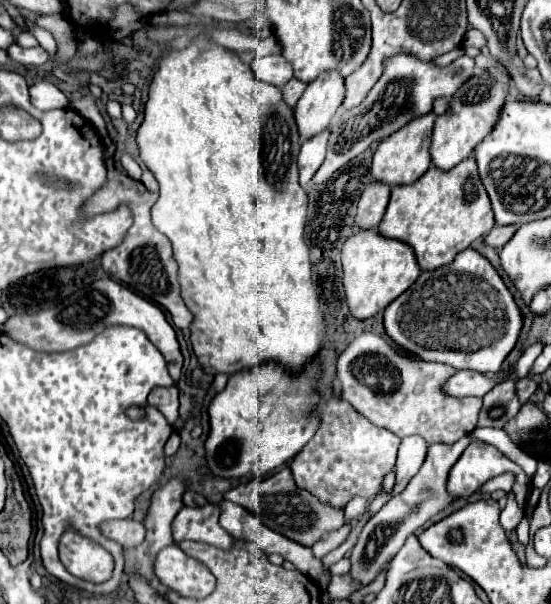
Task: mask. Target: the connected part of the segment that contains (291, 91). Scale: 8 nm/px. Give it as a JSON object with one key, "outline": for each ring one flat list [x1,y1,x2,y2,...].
{"outline":[[291,78,281,90,283,90,283,98,289,102,289,104,297,104,297,100,301,98,301,94,303,94,303,90,307,88,307,84,303,84,303,82,299,82,297,78]]}

